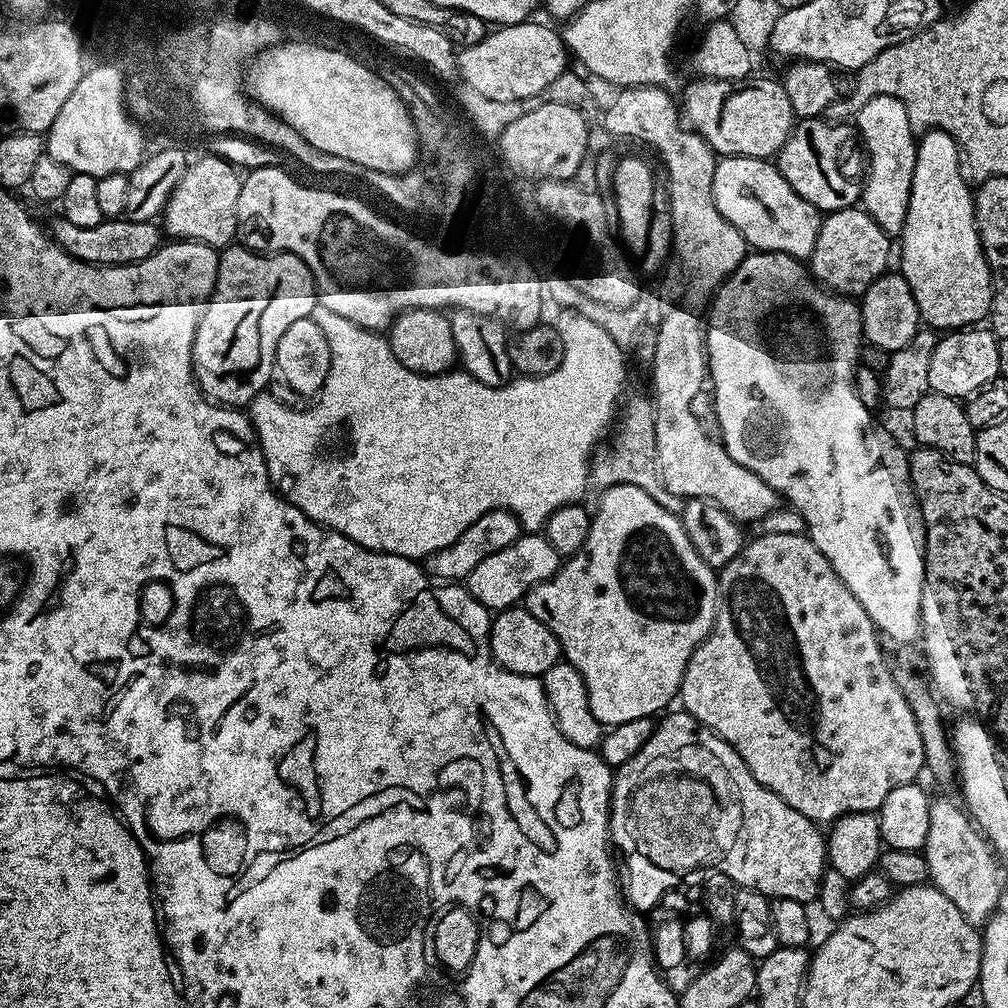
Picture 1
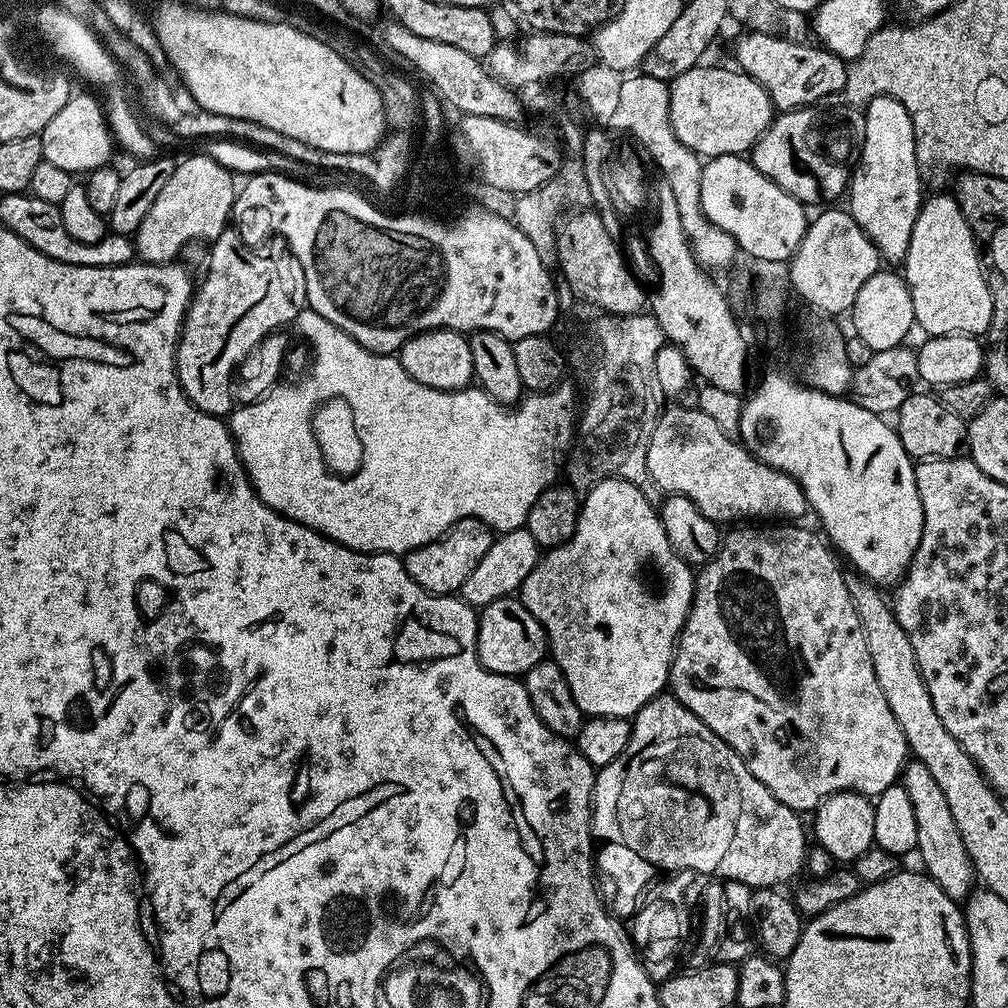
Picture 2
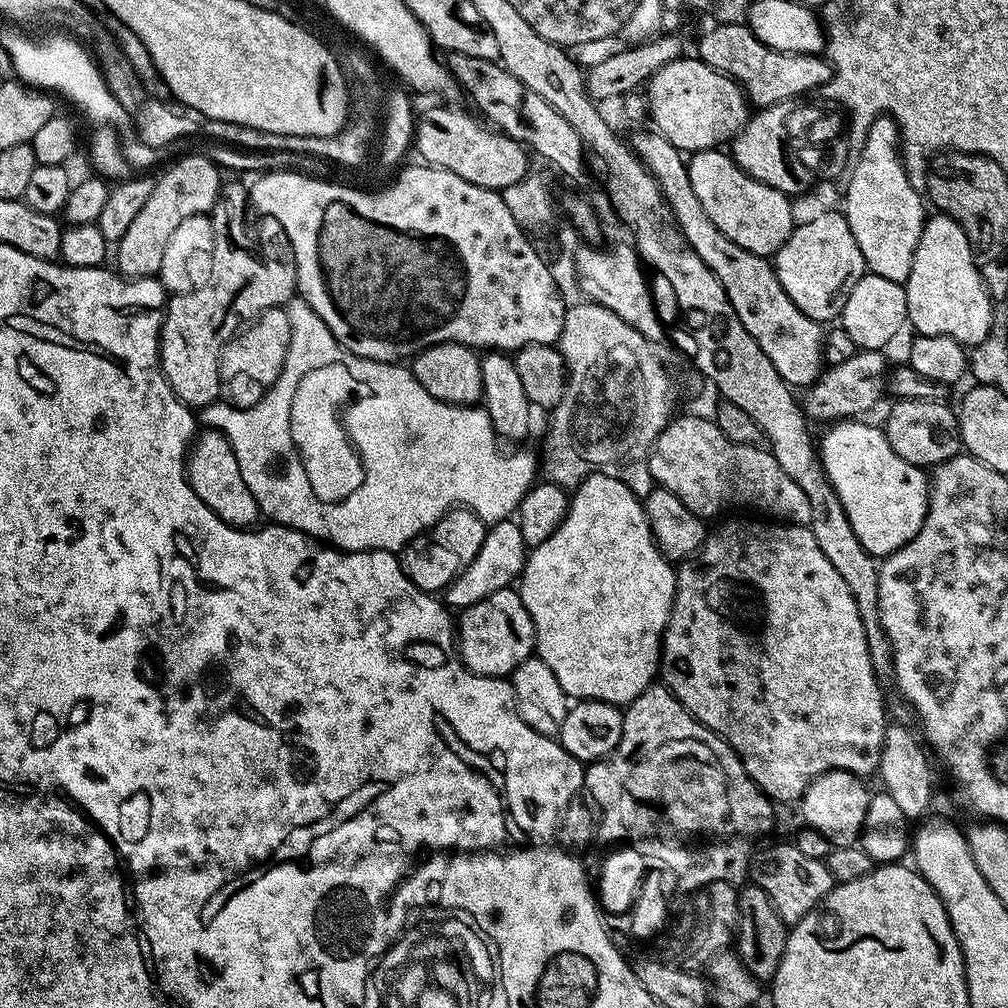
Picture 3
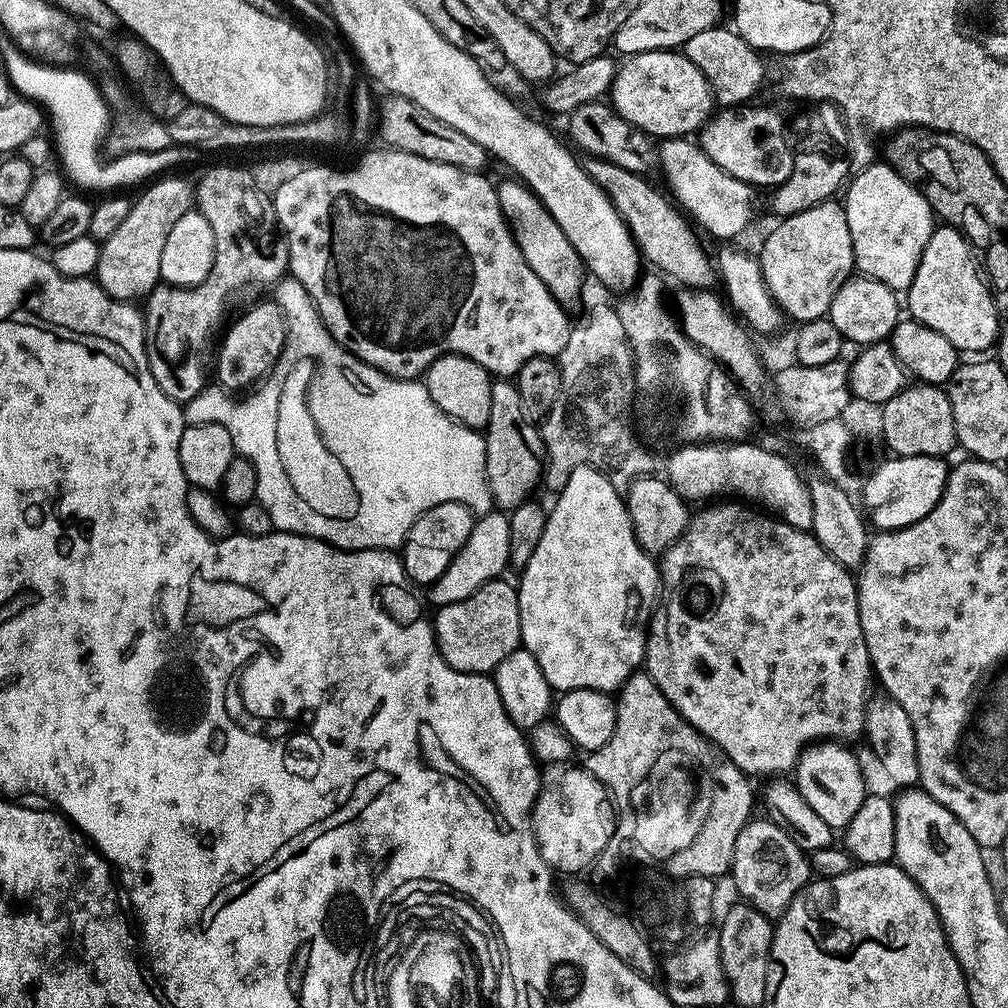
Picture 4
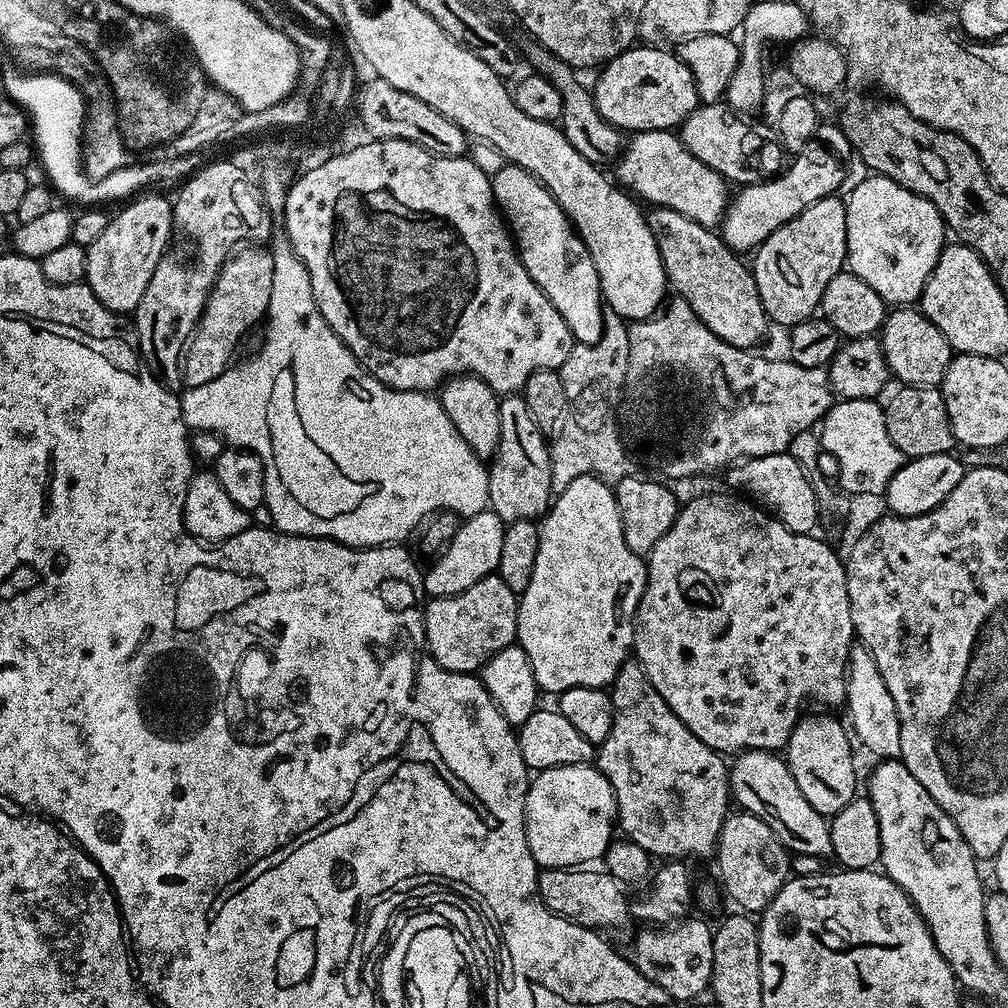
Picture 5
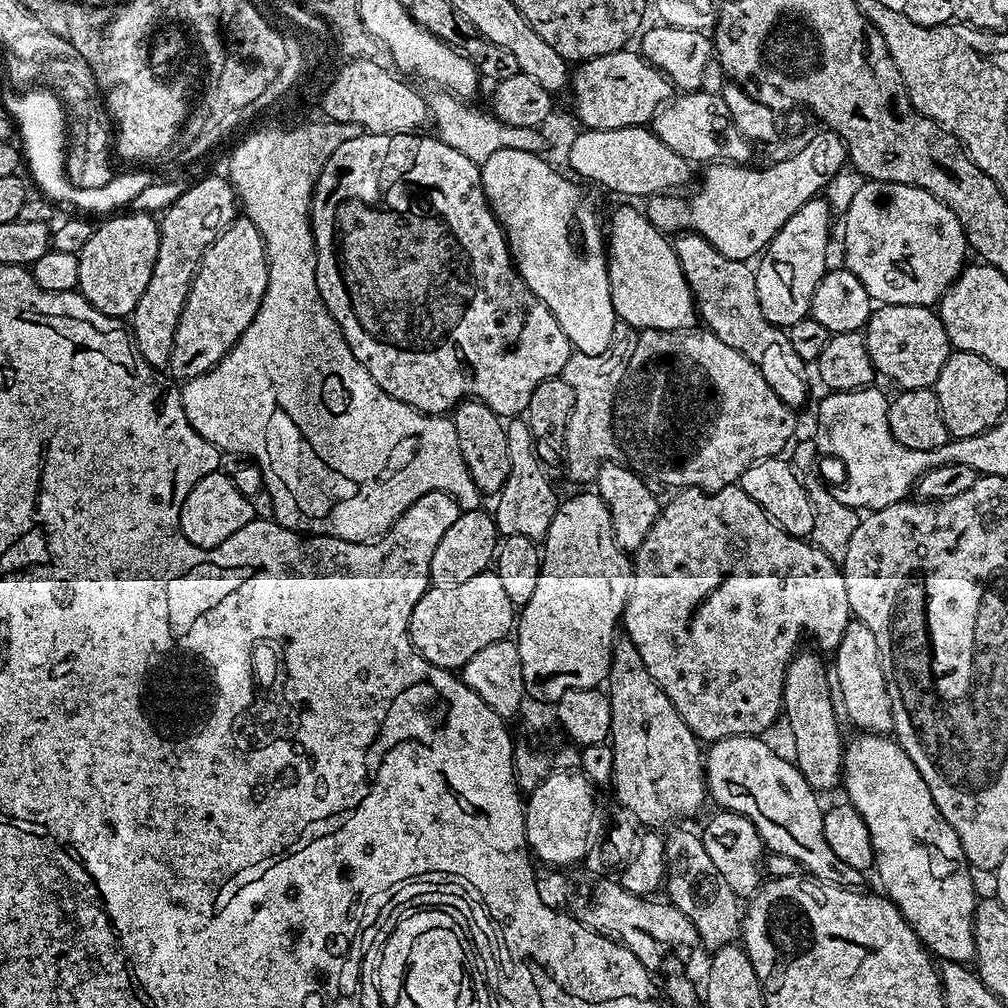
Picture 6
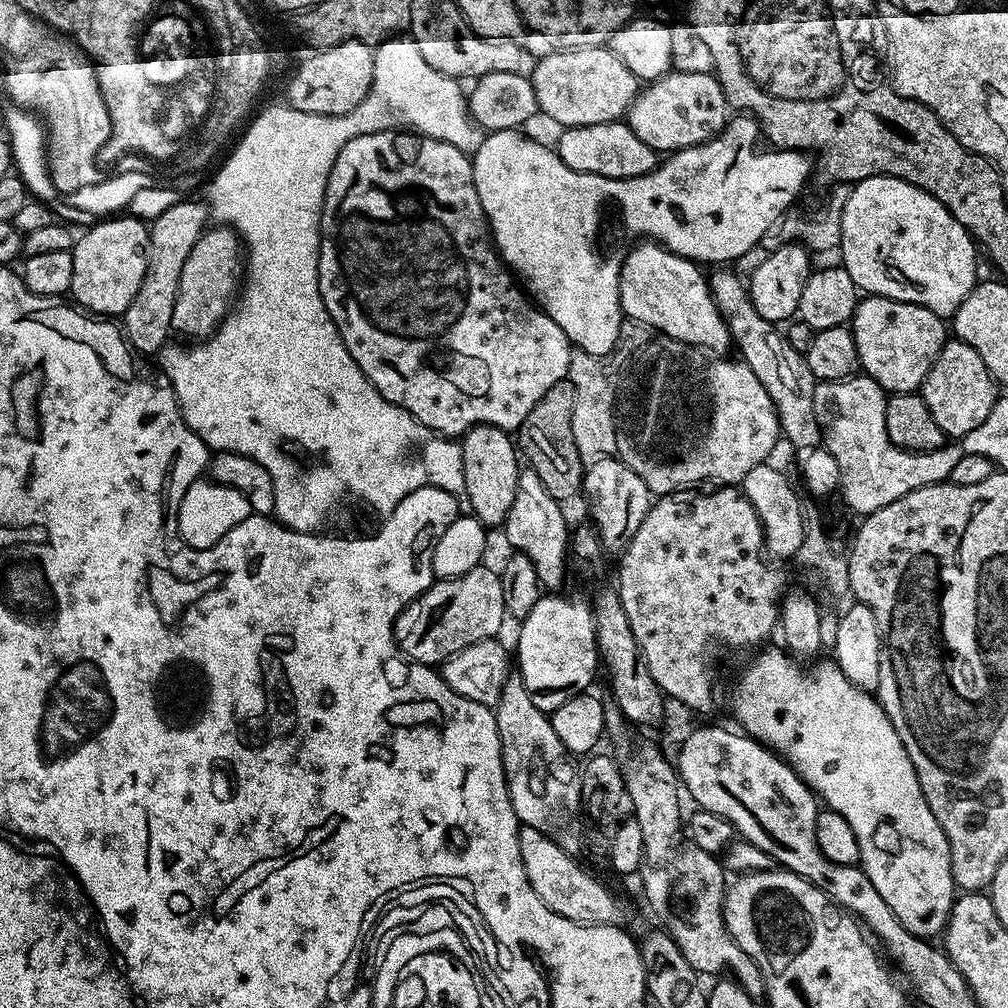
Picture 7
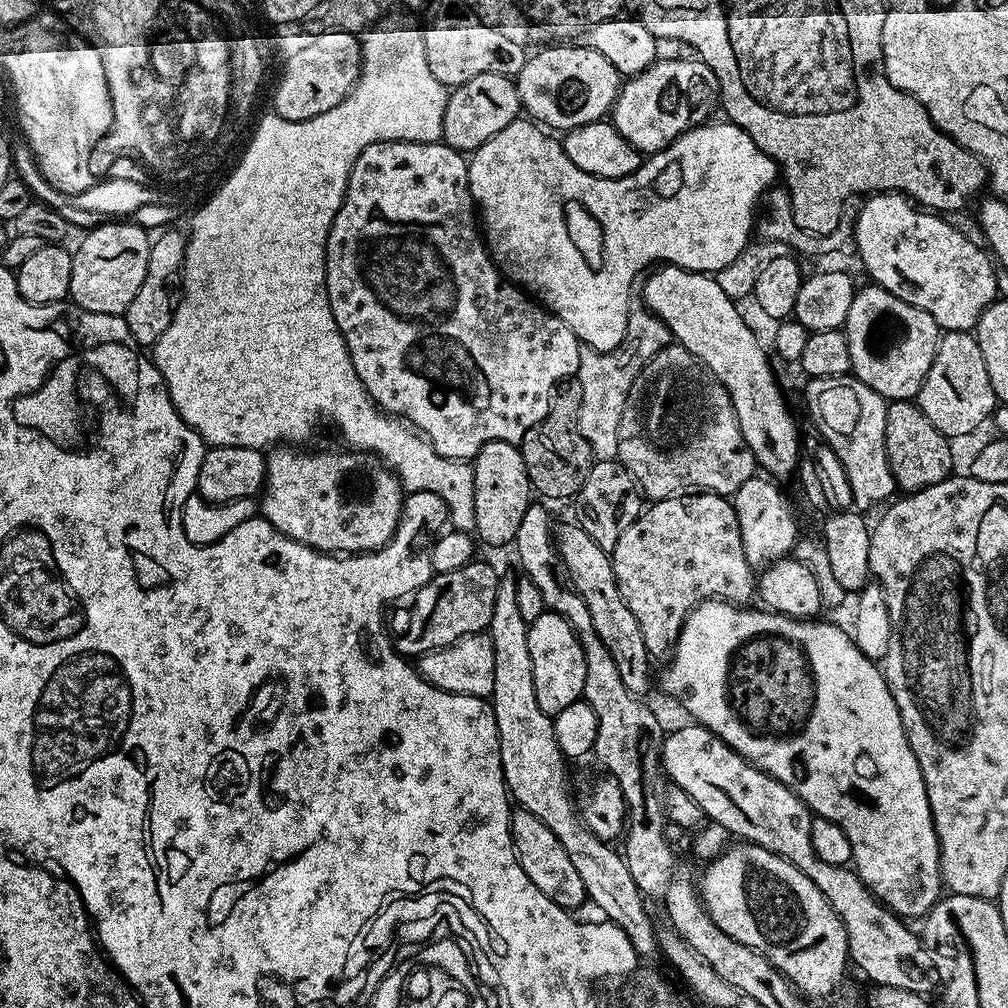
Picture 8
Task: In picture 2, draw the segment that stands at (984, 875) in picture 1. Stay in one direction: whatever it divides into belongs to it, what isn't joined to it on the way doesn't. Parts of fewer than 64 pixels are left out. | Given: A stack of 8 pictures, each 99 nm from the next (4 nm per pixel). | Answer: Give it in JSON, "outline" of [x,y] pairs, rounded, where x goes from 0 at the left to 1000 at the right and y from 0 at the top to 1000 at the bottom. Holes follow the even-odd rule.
{"outline":[[[901,756],[897,759],[895,767],[895,777],[899,788],[903,790],[903,797],[907,800],[907,815],[911,819],[911,831],[909,832],[908,844],[913,845],[913,853],[916,864],[924,871],[935,884],[949,895],[959,894],[965,884],[966,866],[964,856],[955,838],[954,830],[950,825],[950,820],[946,817],[946,811],[942,808],[941,797],[938,796],[938,789],[935,788],[934,781],[927,776],[926,769],[920,764],[919,760],[912,756]]]}

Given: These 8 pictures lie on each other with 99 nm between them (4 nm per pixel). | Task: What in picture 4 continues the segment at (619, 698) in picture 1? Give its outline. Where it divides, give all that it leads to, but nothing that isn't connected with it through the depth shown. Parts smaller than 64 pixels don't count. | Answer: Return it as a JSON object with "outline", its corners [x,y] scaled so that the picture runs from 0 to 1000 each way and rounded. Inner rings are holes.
{"outline":[[[574,464],[565,470],[560,487],[551,493],[552,505],[544,508],[544,517],[540,523],[538,534],[524,561],[519,563],[520,569],[514,574],[514,586],[516,588],[516,616],[518,617],[518,629],[516,630],[519,642],[538,661],[538,669],[542,677],[553,688],[559,688],[565,685],[577,685],[588,683],[594,687],[604,688],[614,688],[616,681],[630,670],[633,664],[640,658],[643,645],[643,614],[647,611],[647,602],[651,599],[651,590],[657,587],[657,567],[652,557],[639,547],[639,543],[633,538],[631,527],[627,521],[627,515],[623,509],[623,501],[616,485],[612,484],[598,468],[591,464]]]}

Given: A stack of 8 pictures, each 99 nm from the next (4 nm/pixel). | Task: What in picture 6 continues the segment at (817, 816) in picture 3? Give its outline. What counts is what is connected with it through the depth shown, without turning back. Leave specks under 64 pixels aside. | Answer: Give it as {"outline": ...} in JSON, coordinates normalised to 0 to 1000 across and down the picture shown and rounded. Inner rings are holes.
{"outline":[[[791,646],[784,658],[782,658],[782,668],[778,670],[778,696],[776,699],[777,709],[782,710],[782,722],[786,725],[786,742],[790,745],[788,757],[790,763],[800,772],[800,776],[811,787],[817,788],[825,781],[832,779],[835,774],[835,759],[837,757],[837,742],[835,734],[833,738],[833,718],[829,715],[829,702],[825,699],[825,688],[827,692],[827,683],[821,680],[823,667],[817,664],[817,659],[813,655],[814,652],[809,646]]]}

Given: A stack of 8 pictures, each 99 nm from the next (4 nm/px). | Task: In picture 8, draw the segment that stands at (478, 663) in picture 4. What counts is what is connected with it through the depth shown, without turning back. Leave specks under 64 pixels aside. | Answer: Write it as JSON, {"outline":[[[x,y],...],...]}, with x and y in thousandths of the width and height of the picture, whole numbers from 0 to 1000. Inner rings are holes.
{"outline":[[[465,558],[454,565],[432,568],[429,574],[388,604],[387,634],[398,651],[416,653],[424,647],[445,643],[459,631],[471,631],[483,624],[490,609],[494,567],[484,560],[472,559]]]}

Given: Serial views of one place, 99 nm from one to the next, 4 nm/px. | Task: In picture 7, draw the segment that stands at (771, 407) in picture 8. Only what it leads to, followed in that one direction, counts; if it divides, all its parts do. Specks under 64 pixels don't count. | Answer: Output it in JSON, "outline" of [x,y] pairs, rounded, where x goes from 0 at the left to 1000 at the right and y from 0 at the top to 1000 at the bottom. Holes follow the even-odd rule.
{"outline":[[[650,240],[632,242],[635,243],[623,255],[620,253],[615,263],[616,311],[643,325],[652,325],[656,334],[689,341],[706,351],[721,350],[722,322],[695,267],[680,254],[672,254]]]}

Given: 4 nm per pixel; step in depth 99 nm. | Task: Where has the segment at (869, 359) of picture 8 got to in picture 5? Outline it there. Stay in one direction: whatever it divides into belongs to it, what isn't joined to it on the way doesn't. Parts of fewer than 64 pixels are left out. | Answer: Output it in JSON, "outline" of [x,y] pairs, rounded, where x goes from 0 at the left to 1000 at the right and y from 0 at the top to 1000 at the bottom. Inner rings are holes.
{"outline":[[[905,304],[886,305],[877,314],[877,324],[871,330],[871,336],[881,360],[882,370],[888,376],[890,373],[894,382],[928,385],[937,378],[946,346],[942,339],[938,339],[935,327],[931,327],[927,319],[919,316],[916,310]]]}

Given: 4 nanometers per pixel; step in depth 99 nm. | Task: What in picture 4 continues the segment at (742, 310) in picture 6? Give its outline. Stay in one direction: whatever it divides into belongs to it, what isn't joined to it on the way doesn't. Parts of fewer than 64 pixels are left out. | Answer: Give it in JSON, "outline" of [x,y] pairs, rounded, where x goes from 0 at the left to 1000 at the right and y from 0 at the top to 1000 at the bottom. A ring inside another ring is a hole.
{"outline":[[[590,157],[584,158],[581,166],[585,177],[589,177],[589,181],[593,181],[593,185],[597,185],[599,191],[609,200],[642,261],[644,258],[649,265],[656,266],[665,277],[672,278],[672,283],[680,286],[702,288],[707,285],[706,281],[711,281],[710,264],[704,250],[702,254],[697,240],[694,239],[695,231],[662,193],[659,195],[646,183],[648,180],[644,176],[634,175],[632,171],[617,169],[617,165],[609,165],[607,161]]]}

